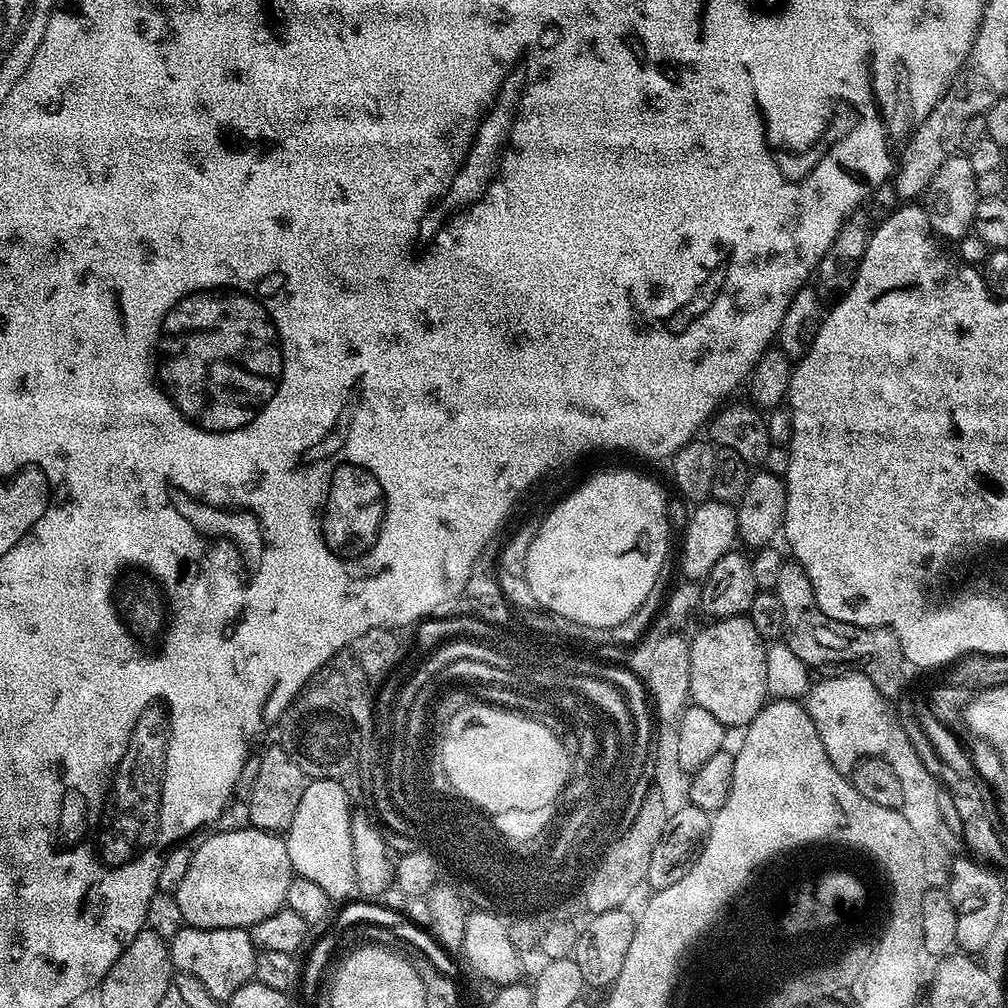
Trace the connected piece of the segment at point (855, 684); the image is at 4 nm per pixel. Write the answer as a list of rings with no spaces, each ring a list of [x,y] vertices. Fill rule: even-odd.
[[[844,670],[841,676],[828,676],[811,685],[811,695],[816,697],[814,707],[814,730],[822,738],[829,762],[837,768],[850,766],[850,758],[858,754],[868,755],[868,746],[890,746],[892,724],[888,721],[886,697],[866,678],[866,674],[855,670]]]

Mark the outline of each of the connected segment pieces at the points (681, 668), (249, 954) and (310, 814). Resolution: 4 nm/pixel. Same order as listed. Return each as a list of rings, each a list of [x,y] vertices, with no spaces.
[[[665,630],[660,636],[653,633],[647,633],[645,636],[652,640],[648,648],[644,648],[641,642],[638,642],[632,649],[630,663],[628,668],[636,677],[639,678],[645,687],[652,701],[652,710],[660,721],[669,726],[675,727],[679,723],[679,717],[687,708],[690,702],[691,692],[689,690],[689,650],[691,645],[689,641],[680,636],[681,633]]]
[[[185,926],[170,941],[172,967],[177,973],[193,976],[206,986],[215,1000],[227,1002],[256,975],[257,947],[246,928],[194,928]]]
[[[336,778],[310,783],[302,794],[302,802],[298,802],[298,810],[294,810],[294,822],[290,822],[286,829],[286,839],[293,873],[299,878],[310,878],[310,882],[322,886],[333,902],[348,902],[358,892],[354,846],[351,842],[354,807],[348,801],[347,790],[340,784],[343,783]]]

